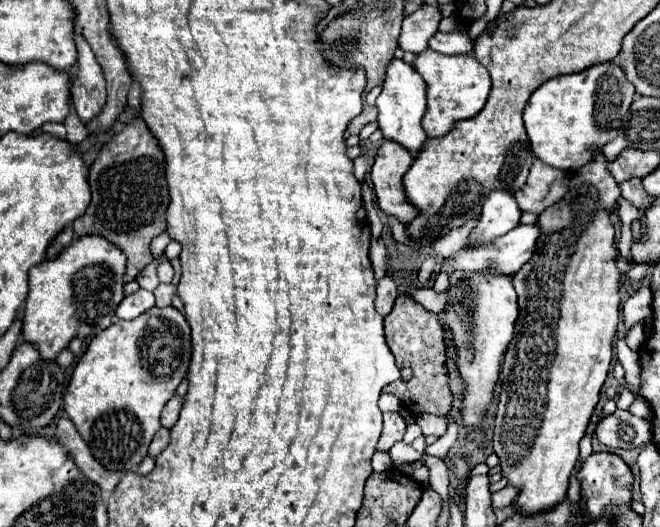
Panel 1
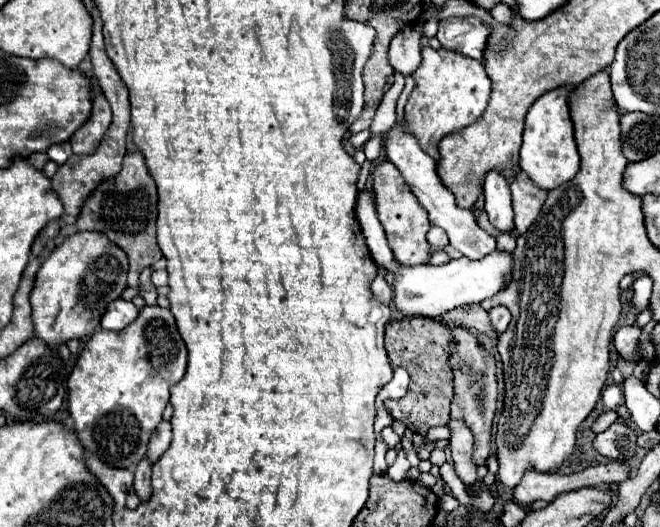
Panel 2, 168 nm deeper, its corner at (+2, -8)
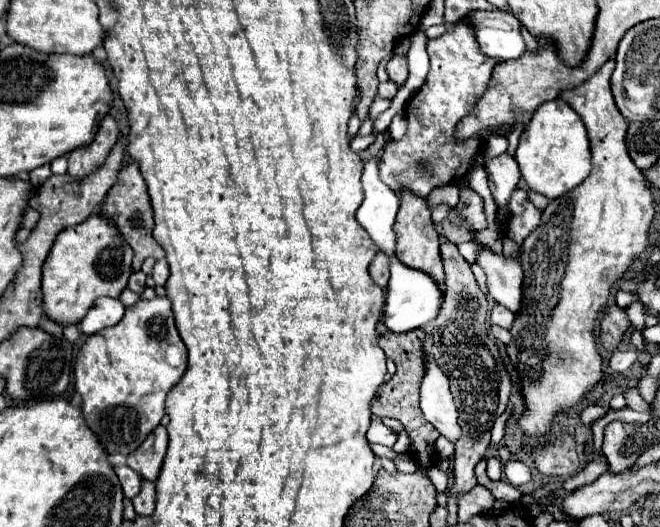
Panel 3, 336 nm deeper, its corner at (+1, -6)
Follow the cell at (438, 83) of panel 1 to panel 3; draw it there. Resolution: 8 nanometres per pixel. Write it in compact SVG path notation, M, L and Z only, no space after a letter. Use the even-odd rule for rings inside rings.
M456 24L452 26L450 32L442 34L440 38L436 40L428 40L428 56L430 56L430 72L426 76L426 82L422 84L422 88L416 92L416 96L410 98L408 106L406 106L406 120L408 120L408 132L404 134L404 138L400 140L390 140L382 152L382 158L378 162L380 166L380 180L384 184L388 184L392 190L396 188L396 192L402 188L408 188L408 190L414 190L416 194L420 196L428 196L432 188L436 186L444 186L444 184L450 184L462 176L466 176L471 170L471 160L473 157L466 157L466 147L469 149L475 149L476 152L480 150L480 145L484 143L487 137L491 134L506 135L510 132L510 128L502 128L502 130L495 130L488 134L479 134L463 142L454 142L454 128L456 124L474 110L474 104L482 98L484 90L488 88L488 82L490 82L490 74L492 74L492 68L496 66L498 60L494 58L488 58L486 54L480 52L480 48L476 46L476 38L472 38L472 30L468 30L468 26L464 24ZM416 162L426 162L428 170L420 172L420 170L410 170L410 164L416 164Z

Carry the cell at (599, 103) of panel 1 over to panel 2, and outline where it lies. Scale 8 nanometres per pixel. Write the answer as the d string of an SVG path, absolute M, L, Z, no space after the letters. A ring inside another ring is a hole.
M555 88L535 100L535 104L527 112L519 166L533 180L533 184L543 190L559 188L567 180L573 180L579 172L579 152L575 144L574 125L569 108L571 90L573 88Z

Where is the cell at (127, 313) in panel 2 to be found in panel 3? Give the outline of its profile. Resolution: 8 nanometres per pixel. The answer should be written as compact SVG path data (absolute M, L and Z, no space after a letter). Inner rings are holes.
M98 298L80 322L80 328L84 334L96 334L104 328L116 326L122 320L124 312L126 308L118 298Z

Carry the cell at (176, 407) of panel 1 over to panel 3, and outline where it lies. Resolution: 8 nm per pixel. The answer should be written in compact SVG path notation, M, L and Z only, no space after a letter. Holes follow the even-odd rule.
M160 424L140 446L128 456L128 466L146 480L156 480L168 446L168 432Z

